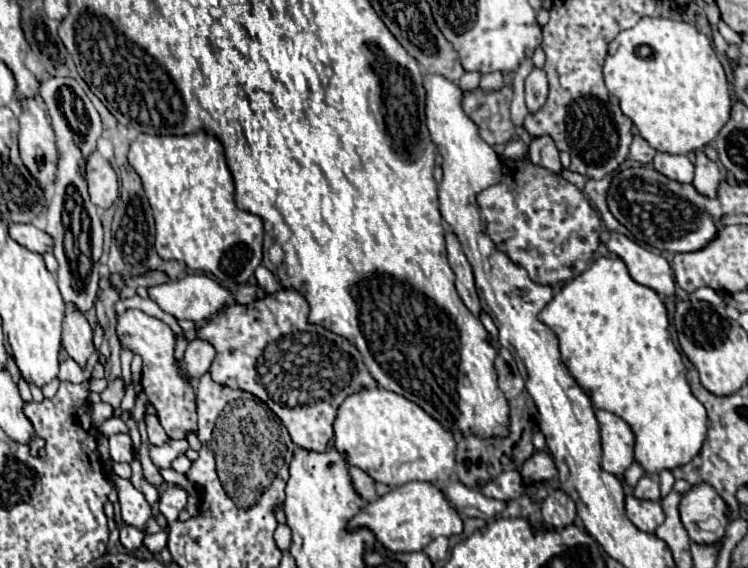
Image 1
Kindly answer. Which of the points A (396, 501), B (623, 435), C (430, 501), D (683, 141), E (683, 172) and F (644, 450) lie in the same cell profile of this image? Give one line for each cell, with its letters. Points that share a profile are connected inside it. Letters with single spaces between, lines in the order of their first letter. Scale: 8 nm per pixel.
A C
B
D
E
F

